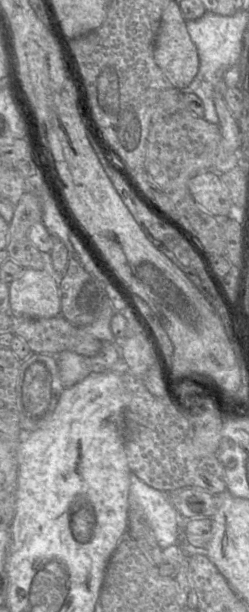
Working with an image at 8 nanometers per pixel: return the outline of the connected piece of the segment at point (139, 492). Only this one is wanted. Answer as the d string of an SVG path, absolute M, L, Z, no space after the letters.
M131 473L129 505L142 508L162 549L180 542L186 520L172 505L169 492L152 488Z

